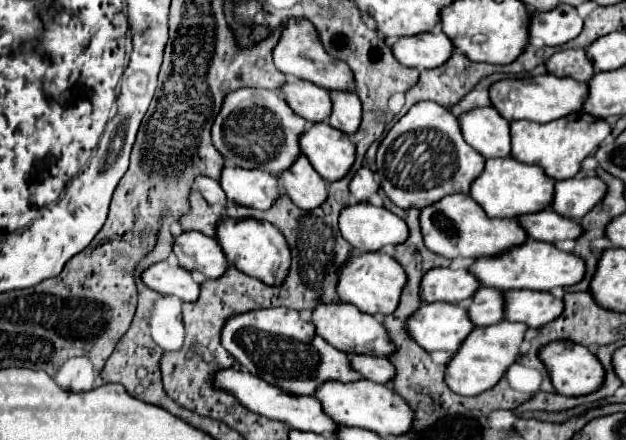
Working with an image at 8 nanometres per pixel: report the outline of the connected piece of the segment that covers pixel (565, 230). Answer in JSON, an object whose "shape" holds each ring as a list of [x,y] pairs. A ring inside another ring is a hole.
{"shape":[[[550,209],[520,215],[520,217],[516,217],[516,221],[528,233],[530,239],[546,241],[546,243],[552,243],[554,239],[576,239],[582,233],[578,223],[574,223]]]}

